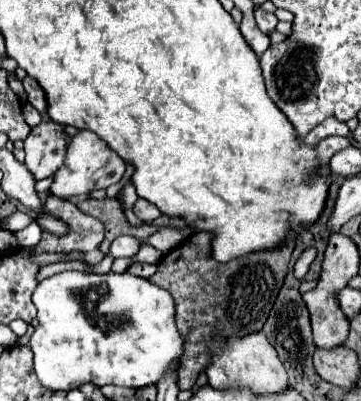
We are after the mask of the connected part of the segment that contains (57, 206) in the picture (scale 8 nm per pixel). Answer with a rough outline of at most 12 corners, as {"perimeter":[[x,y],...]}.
{"perimeter":[[49,193],[45,205],[71,227],[67,239],[43,235],[37,253],[83,251],[99,263],[103,225],[69,199]]}

